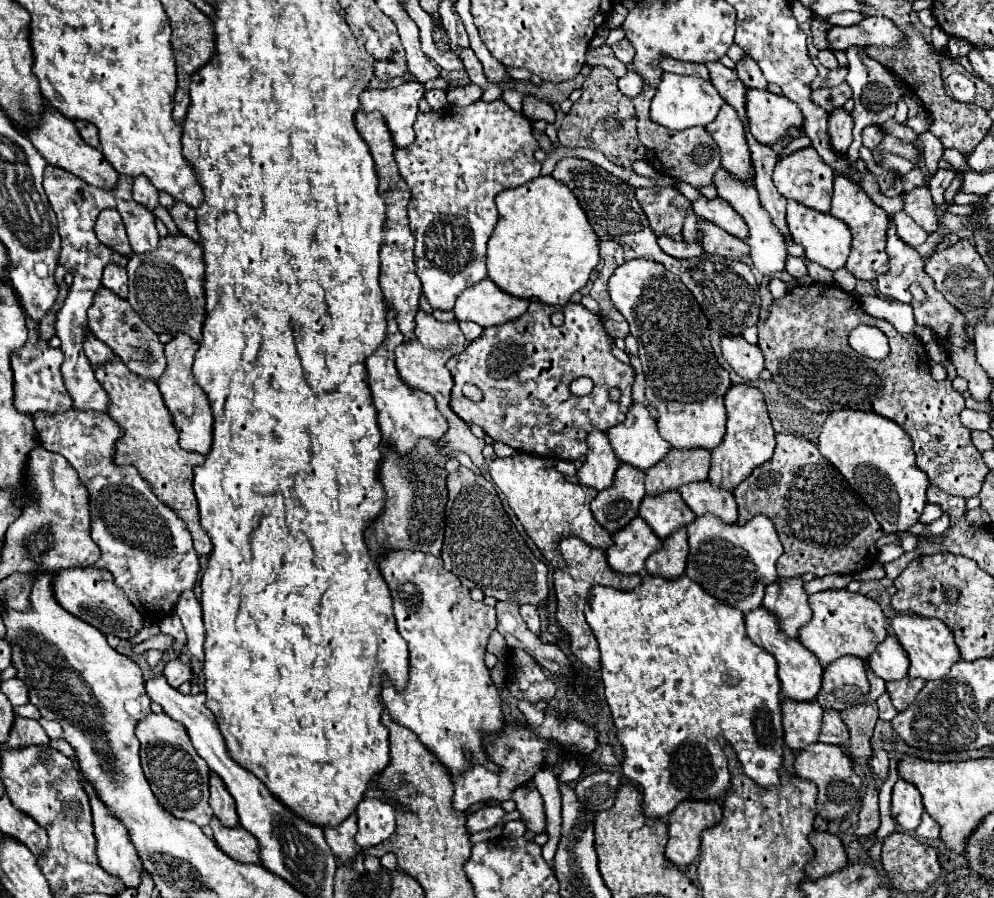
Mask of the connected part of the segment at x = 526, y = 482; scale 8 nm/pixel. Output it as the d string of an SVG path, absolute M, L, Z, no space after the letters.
M516 453L514 457L494 459L488 471L490 471L492 483L506 495L510 509L516 513L516 517L524 525L528 537L536 543L536 547L542 551L542 555L554 569L566 567L566 561L562 559L558 551L560 539L578 537L590 547L596 547L602 551L612 547L612 535L596 523L590 511L590 501L598 495L598 491L592 487L584 487L580 483L568 481L560 471L554 469L552 459L548 461L544 457Z

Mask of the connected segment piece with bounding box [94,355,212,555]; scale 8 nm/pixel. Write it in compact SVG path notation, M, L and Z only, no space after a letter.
M116 355L106 363L94 365L94 373L110 397L108 415L124 429L124 435L116 441L116 455L114 455L116 465L134 465L140 471L140 475L148 477L148 483L154 487L158 499L162 503L168 503L172 509L176 509L176 513L186 523L194 539L196 551L200 555L208 555L212 551L212 543L210 537L200 527L198 501L192 489L192 467L202 465L206 457L200 453L184 451L178 445L178 433L174 429L172 417L162 401L162 393L158 385L152 379L138 377Z

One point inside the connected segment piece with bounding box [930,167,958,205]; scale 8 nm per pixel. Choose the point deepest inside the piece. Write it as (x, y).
(941, 179)

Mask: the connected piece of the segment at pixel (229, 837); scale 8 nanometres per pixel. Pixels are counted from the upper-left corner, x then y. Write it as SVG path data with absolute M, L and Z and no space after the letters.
M216 817L210 821L210 827L214 831L214 841L216 845L226 851L226 855L230 855L232 859L240 861L240 863L254 863L254 865L262 865L260 861L260 845L256 841L256 837L248 831L244 831L244 827L238 829L224 829L220 825L220 821Z

